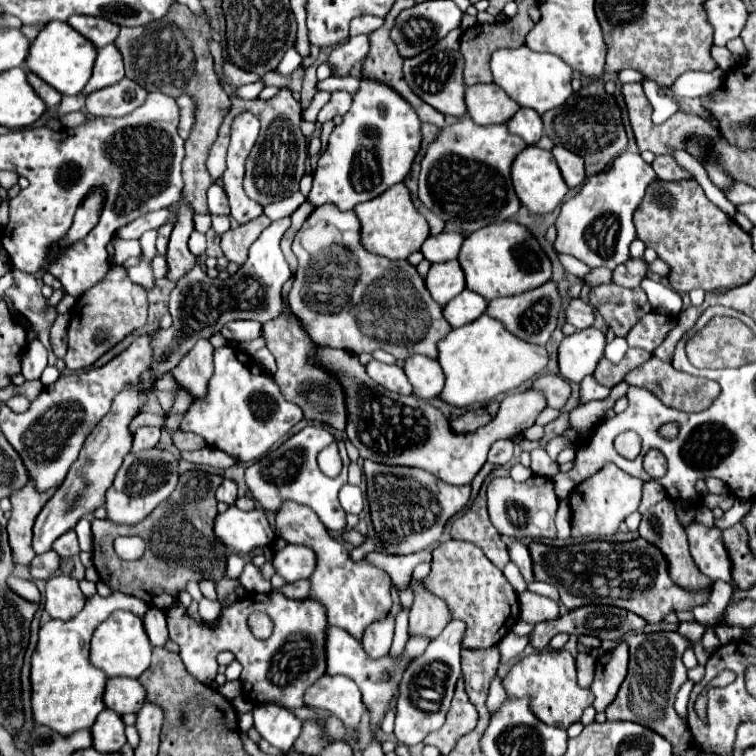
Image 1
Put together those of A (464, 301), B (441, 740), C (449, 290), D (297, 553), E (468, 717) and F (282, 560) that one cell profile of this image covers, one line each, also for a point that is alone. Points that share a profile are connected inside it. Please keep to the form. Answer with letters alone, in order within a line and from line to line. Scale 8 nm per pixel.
A
B E
C
D F

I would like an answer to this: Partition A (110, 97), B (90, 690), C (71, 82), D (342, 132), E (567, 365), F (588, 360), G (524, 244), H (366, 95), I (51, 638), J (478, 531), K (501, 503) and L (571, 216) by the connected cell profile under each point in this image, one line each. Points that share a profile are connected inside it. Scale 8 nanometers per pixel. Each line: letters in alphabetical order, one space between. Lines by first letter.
A
B I
C
D H
E F
G
J
K
L

